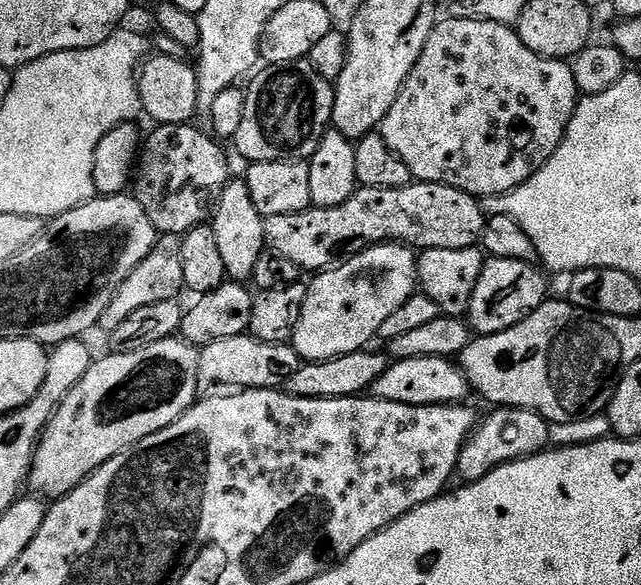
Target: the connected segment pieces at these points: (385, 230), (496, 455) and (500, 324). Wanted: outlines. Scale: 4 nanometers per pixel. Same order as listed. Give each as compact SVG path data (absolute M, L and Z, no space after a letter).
M414 182L405 188L365 188L357 187L355 194L342 206L317 208L315 206L302 210L298 214L278 214L267 217L264 221L264 242L271 251L290 258L294 266L305 273L319 274L376 244L406 244L413 250L437 248L438 250L462 250L474 248L481 243L486 223L486 213L481 201L454 186L445 184L425 184Z
M502 408L492 410L488 417L481 419L469 434L467 442L460 448L455 475L461 476L464 484L473 484L486 474L498 470L498 466L515 460L525 460L528 456L537 456L549 447L550 430L548 421L536 412L525 408Z
M485 259L482 278L478 278L478 286L474 286L474 298L470 298L466 313L471 331L476 336L489 336L502 330L510 330L518 322L525 320L531 312L538 310L538 306L542 306L544 301L549 299L547 278L549 279L535 263L526 260Z

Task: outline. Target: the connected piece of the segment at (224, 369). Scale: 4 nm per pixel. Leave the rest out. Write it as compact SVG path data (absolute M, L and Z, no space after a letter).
M251 334L222 338L218 342L210 342L199 349L200 361L198 362L197 393L204 394L209 390L216 390L221 384L224 390L243 390L246 388L274 388L283 389L293 374L299 370L302 363L300 356L292 348L291 343L271 344L255 340Z

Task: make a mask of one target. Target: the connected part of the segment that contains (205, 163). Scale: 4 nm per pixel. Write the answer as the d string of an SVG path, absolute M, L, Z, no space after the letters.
M189 122L153 127L140 149L134 173L134 195L150 222L154 222L157 233L165 236L183 237L199 224L208 224L230 179L225 145L194 125Z

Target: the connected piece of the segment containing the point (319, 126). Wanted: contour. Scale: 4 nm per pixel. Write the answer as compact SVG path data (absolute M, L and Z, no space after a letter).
M307 59L261 67L251 80L248 97L242 105L242 126L238 126L238 134L234 137L241 158L253 164L311 160L322 138L332 128L336 97L333 81L318 74Z

